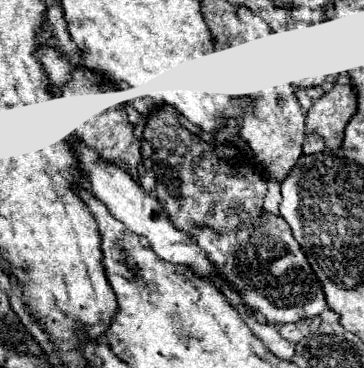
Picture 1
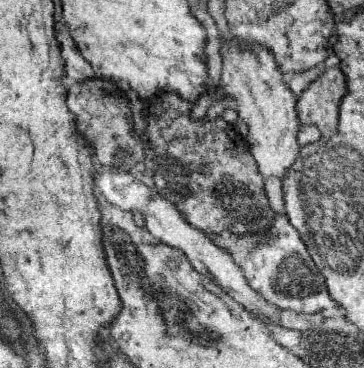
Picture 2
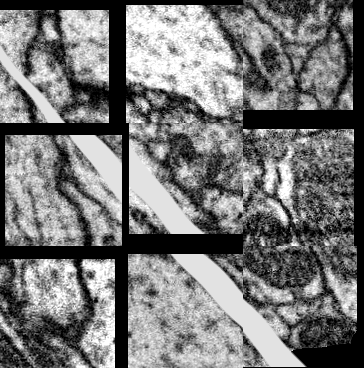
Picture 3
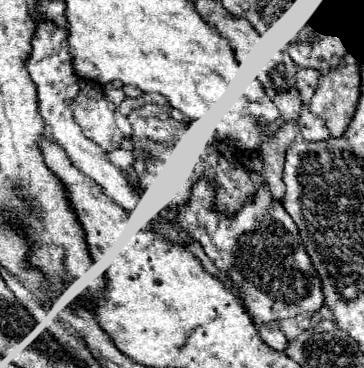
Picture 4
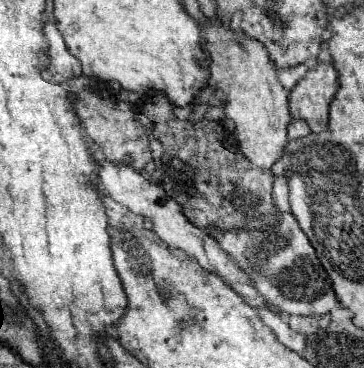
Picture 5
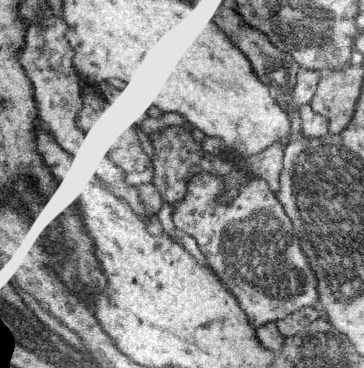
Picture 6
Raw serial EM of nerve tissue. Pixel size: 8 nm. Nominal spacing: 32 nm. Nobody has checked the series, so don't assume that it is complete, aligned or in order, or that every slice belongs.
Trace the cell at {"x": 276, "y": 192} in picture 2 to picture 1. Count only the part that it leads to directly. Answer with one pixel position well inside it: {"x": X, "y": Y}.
{"x": 273, "y": 196}

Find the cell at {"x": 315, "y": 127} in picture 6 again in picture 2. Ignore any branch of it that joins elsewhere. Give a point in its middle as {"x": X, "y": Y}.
{"x": 308, "y": 134}

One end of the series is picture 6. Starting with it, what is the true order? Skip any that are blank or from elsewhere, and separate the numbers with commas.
6, 4, 3, 1, 5, 2

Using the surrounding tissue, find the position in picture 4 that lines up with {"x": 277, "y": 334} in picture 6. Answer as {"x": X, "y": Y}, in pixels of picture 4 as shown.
{"x": 278, "y": 334}

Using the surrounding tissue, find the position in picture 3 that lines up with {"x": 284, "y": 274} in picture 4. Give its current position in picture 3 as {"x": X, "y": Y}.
{"x": 279, "y": 257}

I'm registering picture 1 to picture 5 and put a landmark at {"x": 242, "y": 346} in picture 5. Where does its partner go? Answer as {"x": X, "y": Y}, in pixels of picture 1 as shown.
{"x": 239, "y": 362}

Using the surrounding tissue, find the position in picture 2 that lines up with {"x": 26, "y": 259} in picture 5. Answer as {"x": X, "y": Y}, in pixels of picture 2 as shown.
{"x": 16, "y": 256}

